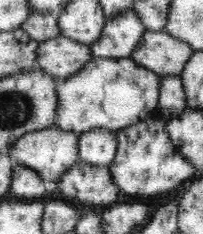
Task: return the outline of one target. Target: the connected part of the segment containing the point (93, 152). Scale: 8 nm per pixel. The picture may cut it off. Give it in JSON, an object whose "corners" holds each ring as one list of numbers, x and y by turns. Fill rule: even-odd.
{"corners":[[91,129,79,134,79,161,95,166,111,165,118,149,115,131]]}

